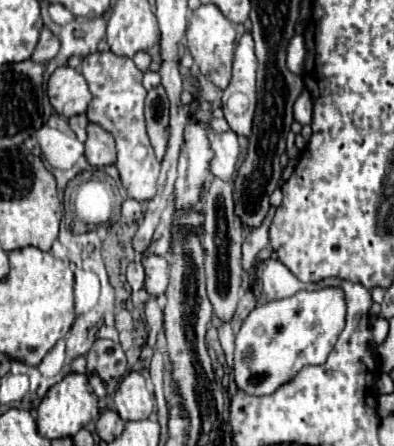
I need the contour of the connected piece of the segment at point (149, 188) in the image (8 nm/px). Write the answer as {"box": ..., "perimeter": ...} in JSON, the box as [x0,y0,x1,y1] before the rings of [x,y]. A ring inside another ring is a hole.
{"box":[80,51,160,201],"perimeter":[[[112,51],[108,53],[90,53],[82,59],[80,71],[88,83],[92,93],[92,101],[88,105],[88,119],[100,125],[104,131],[112,133],[118,149],[116,169],[120,173],[120,181],[128,193],[128,197],[146,201],[154,197],[156,181],[160,173],[160,163],[154,157],[154,149],[150,147],[150,139],[146,135],[144,123],[144,99],[146,89],[142,85],[142,71],[134,65],[130,57],[118,57]]]}

